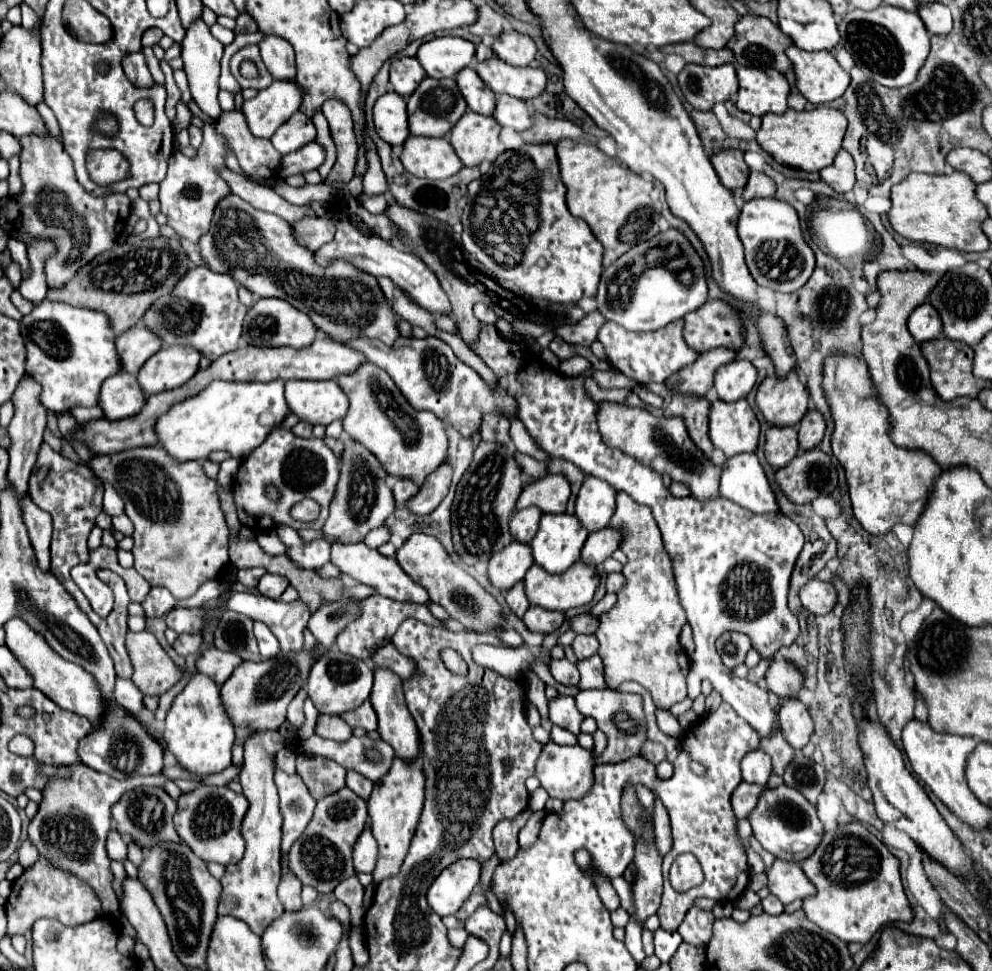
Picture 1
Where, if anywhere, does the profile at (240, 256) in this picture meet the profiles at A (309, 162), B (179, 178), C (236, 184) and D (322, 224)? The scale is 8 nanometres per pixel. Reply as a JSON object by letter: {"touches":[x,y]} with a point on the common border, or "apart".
{"A":"apart","B":{"touches":[212,217]},"C":{"touches":[261,210]},"D":{"touches":[300,242]}}

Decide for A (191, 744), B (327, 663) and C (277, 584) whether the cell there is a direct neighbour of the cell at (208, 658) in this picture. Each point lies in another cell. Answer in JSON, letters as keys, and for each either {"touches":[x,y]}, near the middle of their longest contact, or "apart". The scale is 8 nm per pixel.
{"A":{"touches":[208,677]},"B":"apart","C":"apart"}

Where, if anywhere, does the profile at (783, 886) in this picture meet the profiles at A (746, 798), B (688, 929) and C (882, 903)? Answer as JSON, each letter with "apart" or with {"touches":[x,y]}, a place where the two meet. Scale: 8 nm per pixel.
{"A":"apart","B":"apart","C":{"touches":[809,880]}}

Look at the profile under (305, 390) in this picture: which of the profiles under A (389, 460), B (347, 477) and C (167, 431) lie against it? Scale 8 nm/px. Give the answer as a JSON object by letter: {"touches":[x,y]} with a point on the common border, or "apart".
{"A":{"touches":[346,412]},"B":"apart","C":{"touches":[285,397]}}

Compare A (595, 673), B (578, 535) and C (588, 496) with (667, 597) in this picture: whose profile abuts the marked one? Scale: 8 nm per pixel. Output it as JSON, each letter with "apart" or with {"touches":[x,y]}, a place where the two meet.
{"A":{"touches":[603,668]},"B":"apart","C":{"touches":[614,509]}}

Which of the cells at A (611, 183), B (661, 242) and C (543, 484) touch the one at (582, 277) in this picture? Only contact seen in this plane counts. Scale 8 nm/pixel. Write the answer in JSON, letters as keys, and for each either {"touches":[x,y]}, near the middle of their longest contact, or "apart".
{"A":{"touches":[571,212]},"B":{"touches":[598,282]},"C":"apart"}

